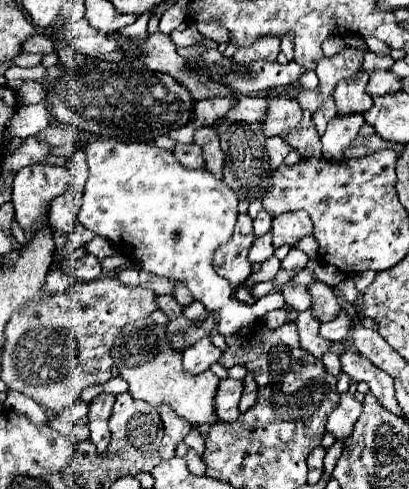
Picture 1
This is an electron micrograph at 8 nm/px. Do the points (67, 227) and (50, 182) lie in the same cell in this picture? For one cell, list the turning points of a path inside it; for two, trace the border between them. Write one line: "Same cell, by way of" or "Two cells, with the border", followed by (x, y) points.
Two cells, with the border (46, 219), (51, 201), (55, 197), (66, 193), (66, 190), (70, 188)

